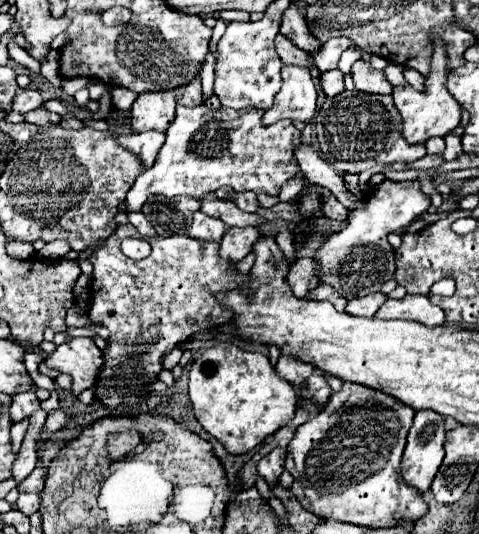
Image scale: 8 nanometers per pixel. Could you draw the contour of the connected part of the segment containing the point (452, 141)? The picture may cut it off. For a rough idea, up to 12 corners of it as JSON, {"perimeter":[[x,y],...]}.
{"perimeter":[[445,136],[445,161],[463,152],[461,138]]}

